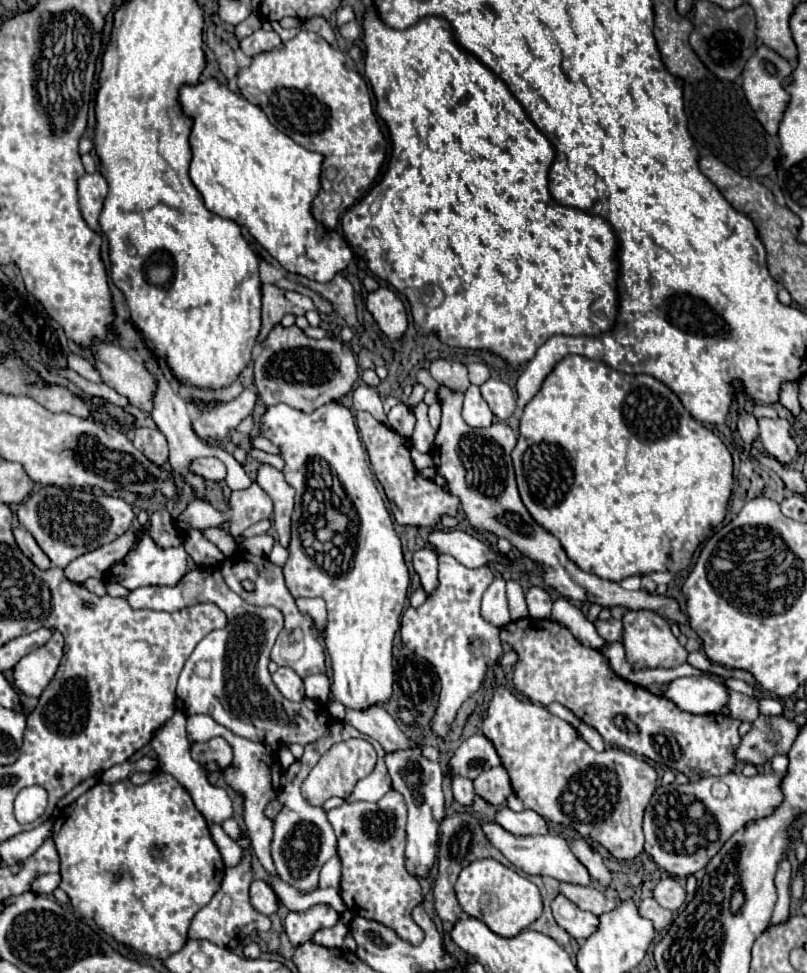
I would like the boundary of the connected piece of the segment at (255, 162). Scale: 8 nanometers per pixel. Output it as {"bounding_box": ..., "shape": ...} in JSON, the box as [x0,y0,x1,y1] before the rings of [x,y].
{"bounding_box":[178,77,354,283],"shape":[[[214,77],[200,79],[196,85],[182,85],[178,91],[178,103],[184,117],[192,119],[188,139],[192,161],[188,173],[212,213],[246,227],[250,235],[290,273],[326,283],[336,273],[346,269],[354,257],[352,249],[336,231],[324,231],[324,227],[320,227],[310,213],[310,203],[320,191],[320,163],[324,159],[320,153],[296,145],[268,121],[260,107],[236,95]]]}

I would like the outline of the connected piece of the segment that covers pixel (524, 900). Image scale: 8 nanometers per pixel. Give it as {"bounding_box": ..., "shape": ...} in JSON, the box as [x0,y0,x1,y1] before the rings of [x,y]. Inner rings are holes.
{"bounding_box":[456,859,542,937],"shape":[[[480,859],[464,867],[456,881],[456,897],[466,915],[484,921],[488,929],[500,937],[518,935],[542,913],[542,897],[538,887],[496,859]]]}

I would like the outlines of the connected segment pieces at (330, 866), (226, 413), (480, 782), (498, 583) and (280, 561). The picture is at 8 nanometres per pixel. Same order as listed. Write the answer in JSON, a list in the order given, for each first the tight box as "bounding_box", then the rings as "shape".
[{"bounding_box":[320,857,340,889],"shape":[[[332,857],[320,871],[320,887],[340,889],[340,857]]]},{"bounding_box":[192,387,258,441],"shape":[[[248,387],[236,399],[208,409],[192,423],[196,435],[204,441],[226,439],[230,429],[236,429],[236,425],[252,413],[256,399],[258,399],[258,395],[256,395],[254,387]]]},{"bounding_box":[474,767,512,807],"shape":[[[492,767],[488,771],[482,771],[474,779],[474,791],[480,797],[484,797],[488,803],[498,807],[512,793],[512,785],[510,785],[510,779],[508,779],[508,773],[504,771],[504,767]]]},{"bounding_box":[482,575,510,627],"shape":[[[498,575],[494,583],[486,589],[482,597],[482,615],[496,627],[504,627],[510,623],[508,601],[506,601],[506,581]]]},{"bounding_box":[268,543,288,567],"shape":[[[276,543],[276,547],[274,547],[272,553],[268,555],[268,559],[270,559],[274,565],[284,567],[284,563],[286,563],[286,559],[288,559],[288,551],[286,551],[284,547],[280,547],[280,543]]]}]

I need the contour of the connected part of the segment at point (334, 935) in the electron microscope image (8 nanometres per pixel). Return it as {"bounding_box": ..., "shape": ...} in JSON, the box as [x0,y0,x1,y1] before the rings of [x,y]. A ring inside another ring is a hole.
{"bounding_box":[312,911,352,947],"shape":[[[344,911],[340,913],[340,919],[334,927],[328,927],[328,929],[320,929],[312,935],[312,941],[318,943],[318,945],[324,945],[324,947],[342,947],[342,939],[346,937],[348,933],[348,925],[352,921],[352,913],[350,911]]]}

